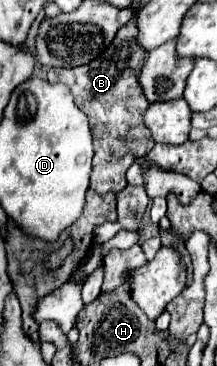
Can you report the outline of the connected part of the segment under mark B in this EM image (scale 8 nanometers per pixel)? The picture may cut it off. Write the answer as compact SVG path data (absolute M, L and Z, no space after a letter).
M133 17L125 27L119 29L105 53L93 59L89 65L73 69L49 69L49 83L65 83L75 97L75 105L89 117L95 143L91 189L99 195L119 193L125 189L127 169L139 155L145 155L155 145L149 129L143 123L143 111L149 107L149 103L137 83L137 75L147 55L135 41L135 29Z

